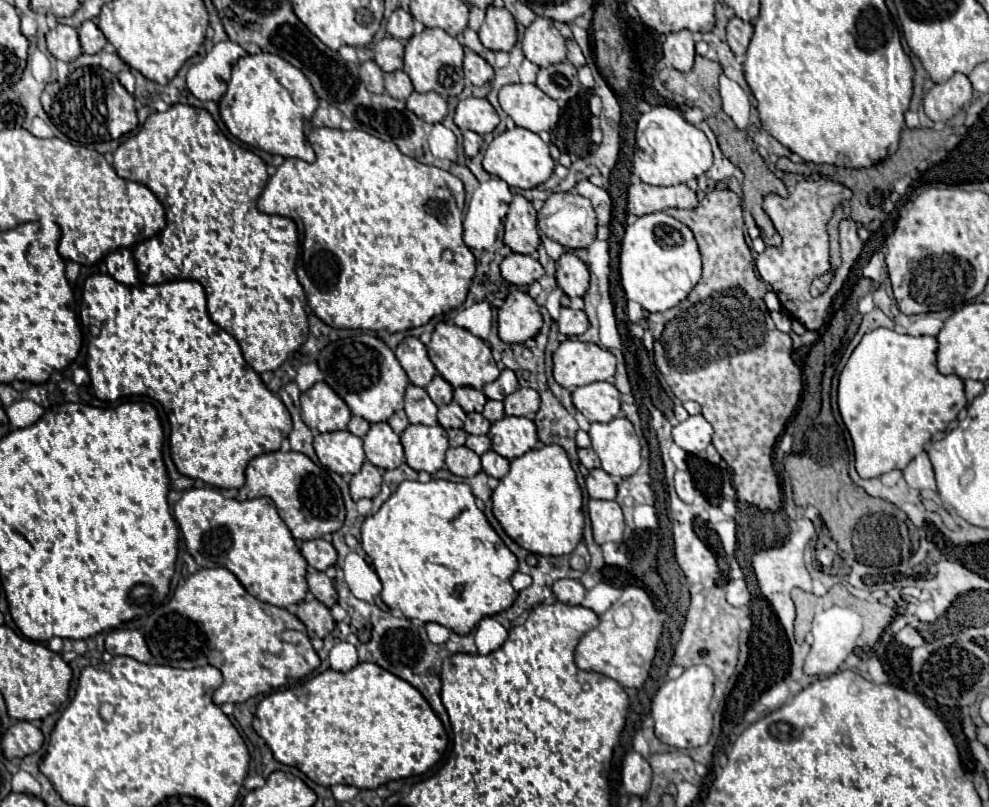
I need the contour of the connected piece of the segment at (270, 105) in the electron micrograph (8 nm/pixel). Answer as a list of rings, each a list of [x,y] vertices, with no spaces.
[[[262,52],[240,58],[218,106],[226,128],[244,144],[284,158],[300,158],[306,162],[316,160],[314,150],[306,140],[304,124],[318,108],[318,96],[304,72],[294,68],[282,56]]]

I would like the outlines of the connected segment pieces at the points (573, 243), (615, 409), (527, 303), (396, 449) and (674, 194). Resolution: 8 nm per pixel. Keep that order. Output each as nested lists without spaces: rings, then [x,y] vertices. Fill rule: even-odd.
[[[554,192],[538,212],[538,228],[554,242],[568,250],[588,248],[596,240],[596,212],[592,202],[576,192]]]
[[[592,382],[572,392],[572,402],[590,422],[610,422],[620,416],[620,392],[610,382]]]
[[[512,292],[506,296],[504,306],[498,310],[498,334],[502,342],[510,342],[510,344],[522,344],[528,338],[536,338],[536,334],[542,328],[542,314],[538,304],[526,294],[526,292]]]
[[[378,422],[370,426],[364,438],[364,452],[366,458],[382,470],[398,468],[404,462],[400,436],[388,426],[388,422]]]
[[[632,178],[628,188],[628,212],[634,216],[644,216],[668,208],[696,208],[698,198],[686,184],[676,186],[650,186],[640,182],[640,178]]]

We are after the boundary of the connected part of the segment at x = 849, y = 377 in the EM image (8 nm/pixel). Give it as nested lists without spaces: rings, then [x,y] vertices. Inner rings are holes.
[[[876,328],[860,340],[848,358],[838,384],[838,406],[842,420],[854,442],[856,470],[862,478],[878,478],[894,468],[904,470],[908,462],[924,450],[924,444],[936,434],[944,432],[966,406],[964,380],[958,376],[944,376],[936,368],[938,342],[932,336],[908,336],[888,328]]]

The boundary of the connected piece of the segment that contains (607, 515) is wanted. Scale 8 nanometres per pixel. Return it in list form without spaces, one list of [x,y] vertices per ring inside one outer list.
[[[590,500],[588,512],[590,512],[592,530],[594,530],[594,540],[598,544],[606,544],[606,542],[620,544],[622,542],[624,516],[622,516],[622,508],[616,502]]]

